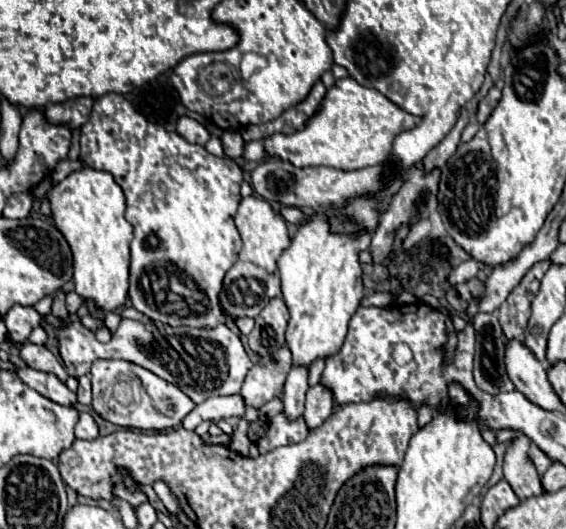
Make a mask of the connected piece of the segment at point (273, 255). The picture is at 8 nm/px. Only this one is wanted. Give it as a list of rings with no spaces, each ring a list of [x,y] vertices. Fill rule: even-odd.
[[[257,195],[245,197],[239,203],[235,213],[235,225],[243,239],[243,249],[239,253],[237,263],[225,275],[225,285],[221,291],[221,305],[227,315],[235,317],[257,317],[261,309],[273,299],[281,297],[281,283],[279,283],[279,269],[277,257],[289,247],[289,231],[285,219],[273,211],[273,207]],[[249,299],[249,305],[245,303]]]

